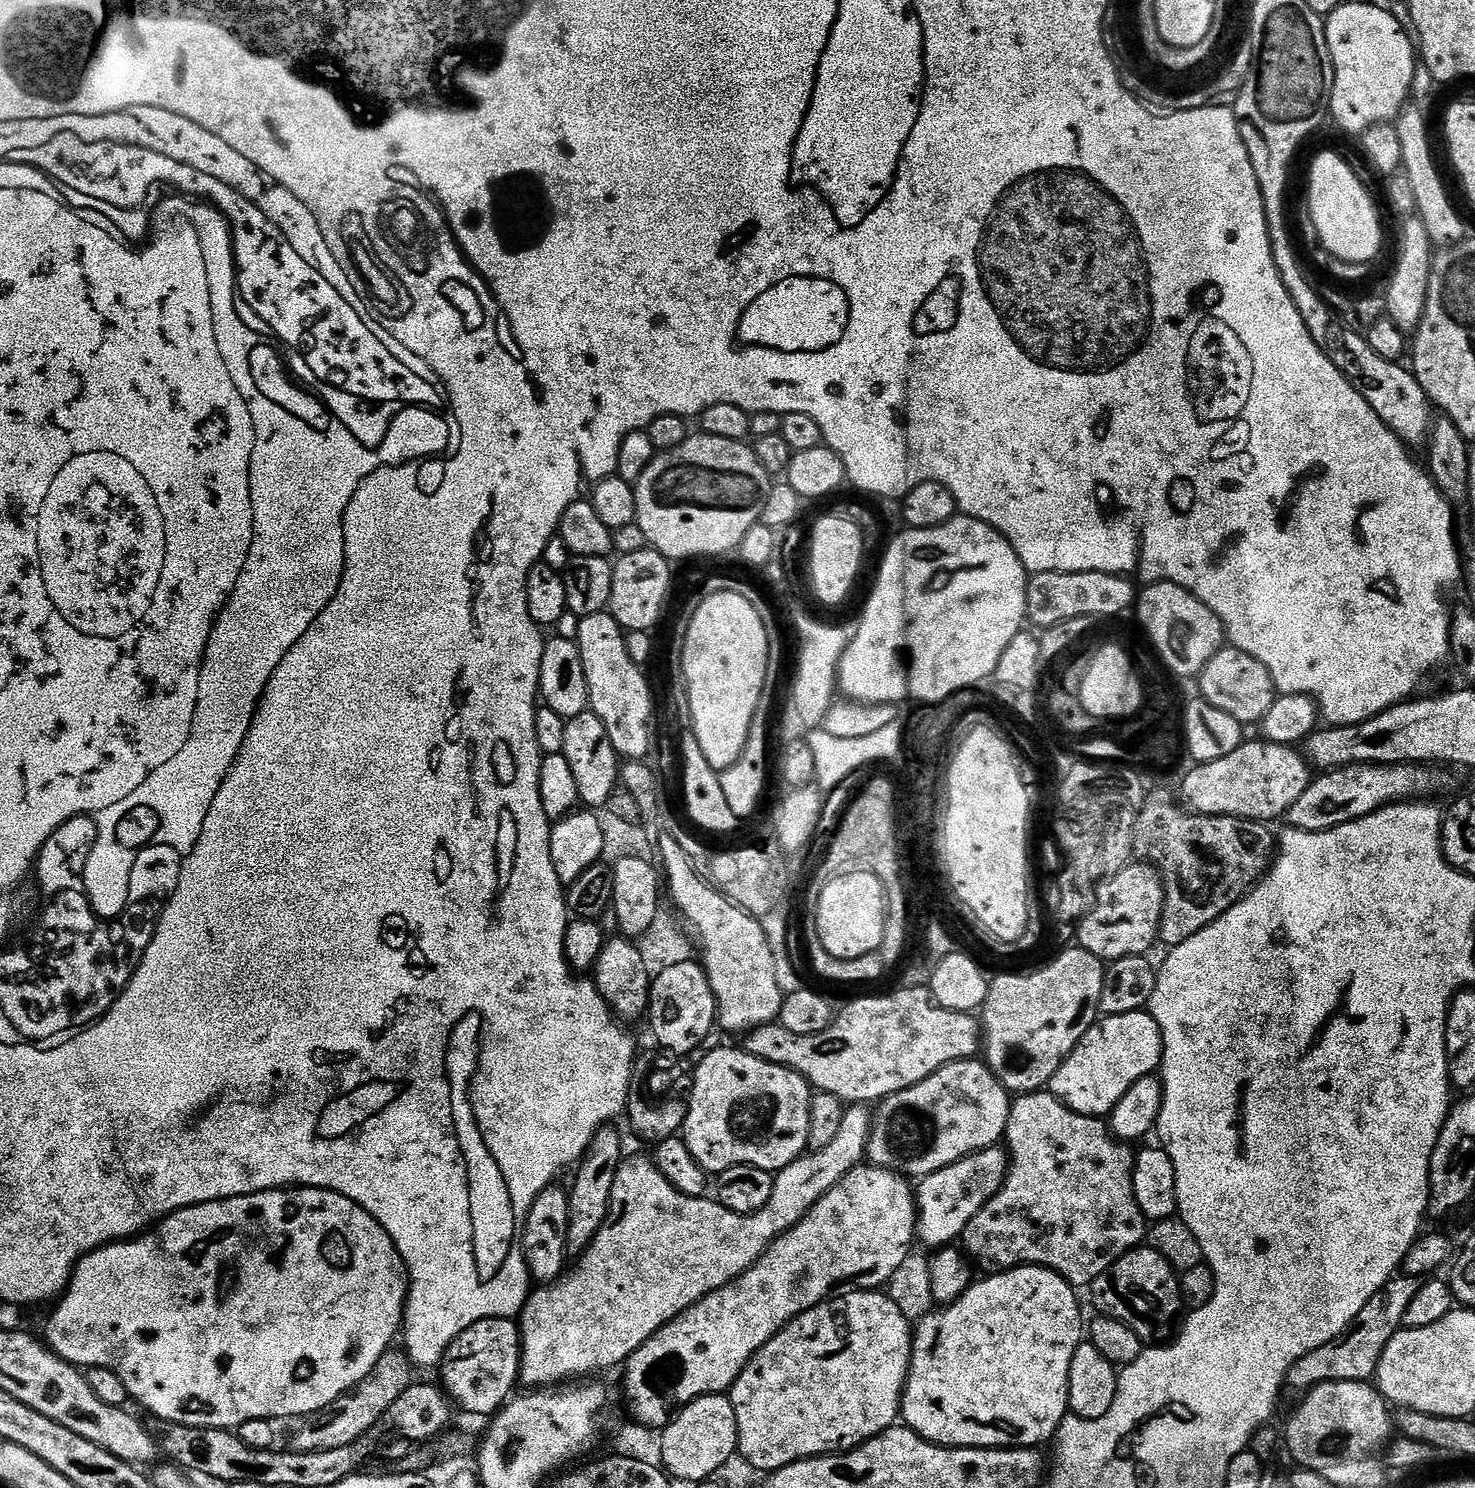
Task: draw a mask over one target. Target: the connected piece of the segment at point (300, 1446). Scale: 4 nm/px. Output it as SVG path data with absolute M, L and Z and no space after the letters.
M398 1348L388 1349L362 1383L351 1392L339 1396L327 1410L313 1412L303 1421L304 1429L293 1438L291 1447L297 1452L321 1452L352 1444L360 1436L365 1436L371 1428L383 1421L390 1406L414 1382L412 1372L414 1373L414 1366L406 1352Z

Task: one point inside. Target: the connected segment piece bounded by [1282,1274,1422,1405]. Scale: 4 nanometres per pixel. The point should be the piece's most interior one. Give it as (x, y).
(1353, 1357)

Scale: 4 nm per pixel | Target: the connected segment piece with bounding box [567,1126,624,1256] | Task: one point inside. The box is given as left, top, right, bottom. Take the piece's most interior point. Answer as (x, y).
(589, 1197)

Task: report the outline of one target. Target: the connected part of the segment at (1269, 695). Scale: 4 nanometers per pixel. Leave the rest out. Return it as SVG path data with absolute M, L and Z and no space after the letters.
M1231 646L1221 648L1214 654L1214 658L1210 658L1210 662L1206 662L1206 666L1199 674L1198 683L1199 695L1203 700L1210 702L1210 706L1222 710L1222 714L1230 714L1230 718L1234 718L1242 726L1259 725L1266 710L1270 710L1278 695L1262 662Z

